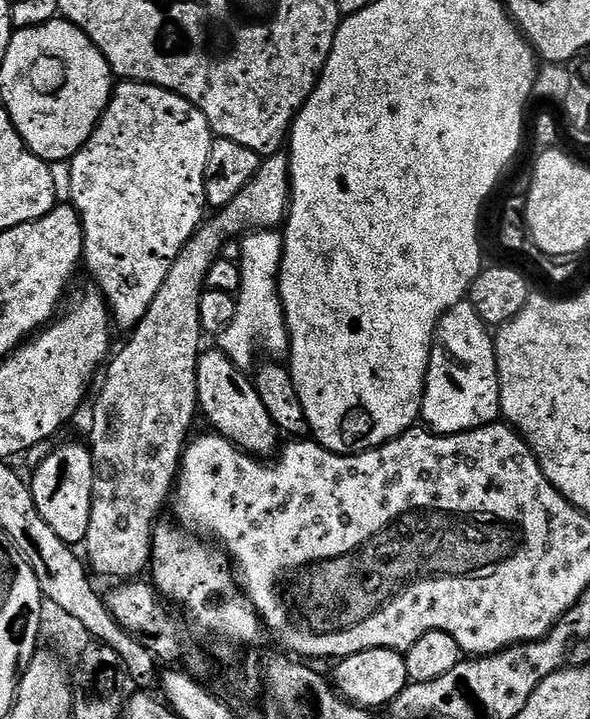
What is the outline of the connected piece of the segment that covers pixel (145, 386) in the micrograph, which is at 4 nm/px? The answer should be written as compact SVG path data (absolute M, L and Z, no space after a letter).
M284 154L263 157L258 174L254 174L246 190L242 190L242 194L238 194L234 202L219 209L213 215L216 216L213 220L205 219L188 239L186 246L170 266L170 274L166 274L166 282L162 282L162 290L154 294L150 310L146 310L144 317L136 323L125 339L129 340L125 342L124 349L111 357L106 368L108 377L104 380L104 389L92 408L90 451L94 466L94 490L90 506L90 526L86 530L82 545L83 551L88 551L86 563L97 577L109 576L112 582L131 582L149 571L152 563L152 530L161 519L160 511L163 510L164 503L167 500L169 503L173 495L184 449L190 440L188 431L192 428L192 419L198 416L196 371L202 351L199 300L206 291L206 274L210 274L210 266L214 266L214 262L221 259L223 252L220 251L223 250L228 236L240 238L257 230L279 229L288 215L291 194L289 157Z

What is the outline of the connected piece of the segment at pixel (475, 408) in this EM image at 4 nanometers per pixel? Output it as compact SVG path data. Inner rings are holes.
M471 299L459 300L450 310L446 310L446 314L440 319L440 325L436 327L436 339L432 346L432 356L428 360L424 401L420 407L420 414L423 423L438 436L472 432L476 428L495 424L501 419L496 342L489 325L484 323L478 310L474 310Z

